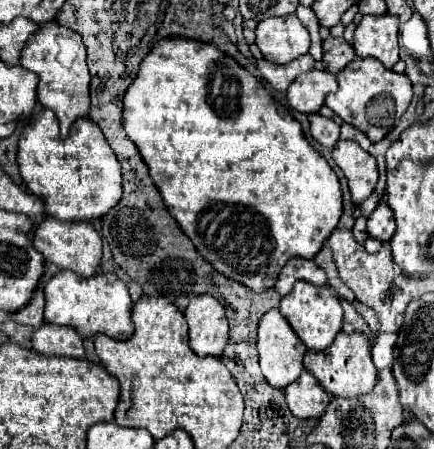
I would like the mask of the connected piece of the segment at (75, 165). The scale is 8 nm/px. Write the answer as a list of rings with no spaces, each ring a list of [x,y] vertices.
[[[42,109],[32,123],[22,127],[18,141],[18,167],[26,187],[44,199],[44,209],[60,221],[90,221],[106,215],[122,197],[122,177],[116,153],[110,149],[100,127],[88,117],[72,123],[66,137],[60,133],[56,115]]]

